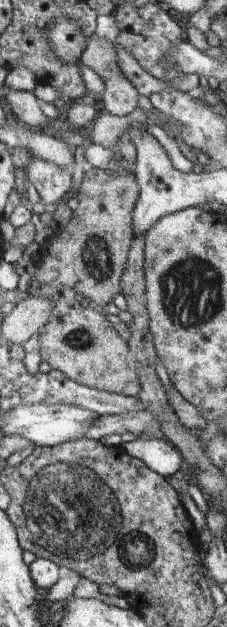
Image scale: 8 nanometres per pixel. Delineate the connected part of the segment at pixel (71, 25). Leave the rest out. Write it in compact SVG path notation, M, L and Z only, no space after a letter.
M60 18L49 26L49 33L52 50L63 62L80 61L88 38L85 37L81 26L76 19Z

